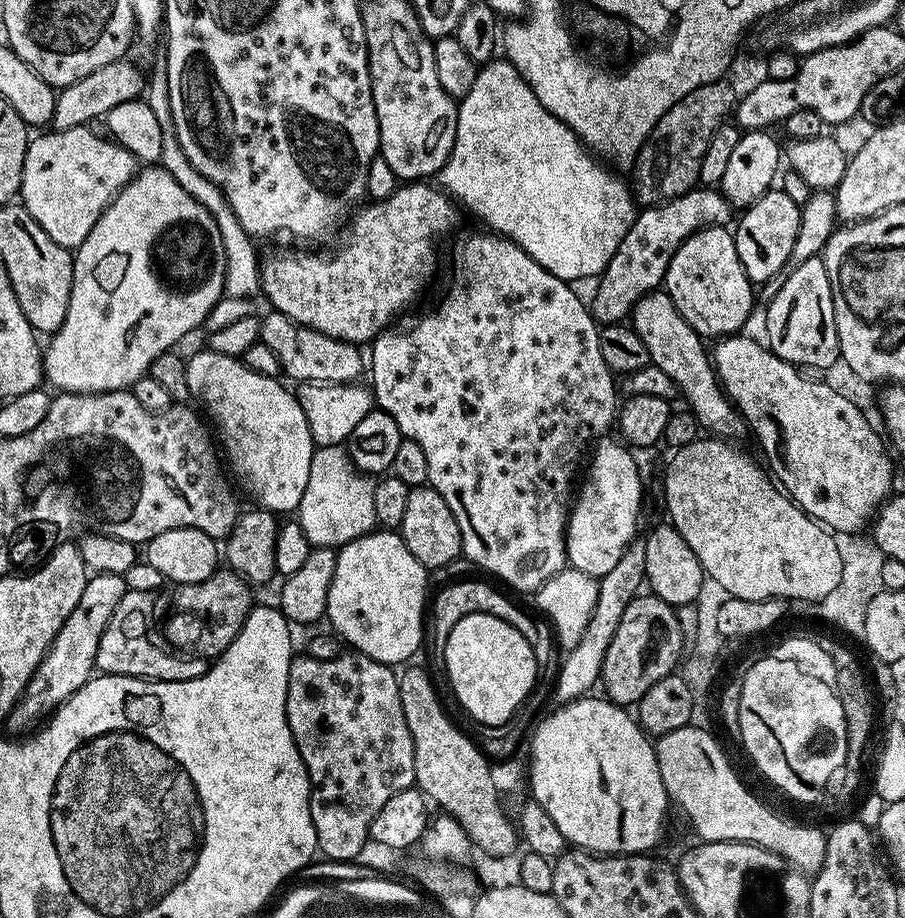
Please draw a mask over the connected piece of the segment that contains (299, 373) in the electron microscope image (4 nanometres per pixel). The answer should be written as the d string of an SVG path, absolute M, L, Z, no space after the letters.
M275 310L263 313L260 322L260 343L274 350L274 358L278 358L281 373L295 382L327 382L330 384L351 384L359 381L360 371L365 371L366 360L360 357L361 349L345 340L322 334L313 328L296 324L286 314Z

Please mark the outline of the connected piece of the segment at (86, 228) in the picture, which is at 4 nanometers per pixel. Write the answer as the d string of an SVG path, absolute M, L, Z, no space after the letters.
M81 126L61 132L44 130L33 135L22 170L19 199L24 208L58 246L69 250L86 242L86 234L94 230L100 215L138 171L138 161L130 149L92 130Z

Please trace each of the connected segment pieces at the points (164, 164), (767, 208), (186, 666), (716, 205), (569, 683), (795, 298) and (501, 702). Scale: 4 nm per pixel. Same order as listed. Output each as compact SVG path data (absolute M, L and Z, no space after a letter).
M164 46L157 47L156 50L156 57L152 60L152 73L149 71L146 76L146 103L150 106L150 110L154 110L154 118L158 118L158 126L162 126L162 154L158 161L159 167L167 170L186 190L186 194L190 194L195 200L202 202L202 206L206 206L206 210L214 218L216 231L222 234L224 243L225 293L230 296L255 297L255 292L261 291L260 270L262 267L261 257L259 255L256 257L255 246L257 247L257 245L254 243L253 237L248 236L246 230L242 230L242 222L238 222L238 218L234 214L230 202L226 202L222 190L218 186L214 186L214 182L210 182L210 178L206 178L206 174L194 170L194 162L190 162L190 158L186 158L186 150L182 150L182 146L178 142L178 134L174 130L174 118L170 114L168 50Z
M769 190L765 192L762 198L758 198L753 204L743 209L741 216L744 217L742 217L741 220L739 217L739 219L735 221L734 235L736 237L738 258L746 270L749 280L753 282L763 282L784 271L786 258L790 258L790 250L794 250L794 238L798 238L800 210L801 205L796 204L794 198L790 198L790 194L786 194L782 190Z
M129 587L122 602L118 602L118 610L110 614L106 630L102 630L96 654L97 673L105 676L138 676L142 680L186 682L208 671L210 664L203 655L191 656L188 650L173 648L167 639L156 640L155 612L159 604L158 593L148 588Z
M697 186L691 188L686 194L675 196L673 200L665 200L663 204L650 204L641 207L636 214L636 221L630 226L626 238L614 250L614 258L606 266L606 270L599 277L600 285L596 288L596 293L590 299L590 311L597 325L619 324L629 319L632 308L643 296L650 292L655 292L664 283L664 275L670 266L670 258L690 238L695 232L701 232L703 228L722 228L731 225L734 220L734 209L732 203L724 197L723 192L712 186Z
M637 538L618 558L610 574L599 577L598 580L598 602L590 614L590 622L578 642L578 646L567 649L568 656L558 668L558 675L554 681L556 688L557 701L567 702L578 700L581 696L589 695L592 688L597 687L600 680L602 662L606 658L606 646L610 646L610 638L614 638L614 630L618 630L618 622L622 622L622 614L626 614L626 606L635 596L641 595L642 589L646 584L644 571L646 570L646 539Z
M823 255L810 258L810 262L802 262L802 266L798 266L798 270L794 270L794 274L790 274L786 282L782 282L782 290L778 290L778 294L767 301L766 308L766 344L775 356L804 370L828 368L840 360L838 330L834 322L834 298Z
M470 614L464 616L450 630L445 648L446 680L452 683L452 692L456 700L477 720L477 725L498 728L507 725L508 719L520 708L520 703L532 692L532 687L537 687L538 673L534 650L526 638L514 626L510 626L502 618L494 614Z

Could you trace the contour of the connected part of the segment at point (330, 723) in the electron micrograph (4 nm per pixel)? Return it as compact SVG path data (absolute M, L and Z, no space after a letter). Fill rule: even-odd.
M307 654L297 655L290 666L288 675L288 689L286 690L286 714L288 725L292 731L294 742L300 751L302 762L308 771L308 781L312 784L312 797L310 797L310 814L316 831L316 846L321 857L329 860L355 861L356 856L364 847L369 847L370 822L374 822L378 810L394 798L402 790L413 787L416 782L414 774L414 742L410 738L410 726L406 726L406 714L402 714L402 698L398 694L398 676L389 665L379 664L369 656L359 654L341 654L332 660L316 660Z

